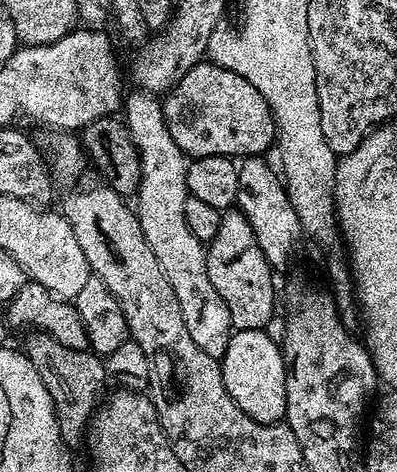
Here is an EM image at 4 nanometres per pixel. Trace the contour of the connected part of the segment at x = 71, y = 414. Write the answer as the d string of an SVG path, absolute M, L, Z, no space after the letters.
M38 331L30 334L25 352L27 358L37 367L37 375L41 375L41 383L49 390L53 399L55 414L59 420L59 430L63 441L69 447L82 446L88 425L92 416L100 404L99 388L105 382L105 365L96 354L83 349L70 349L57 343L48 333Z

